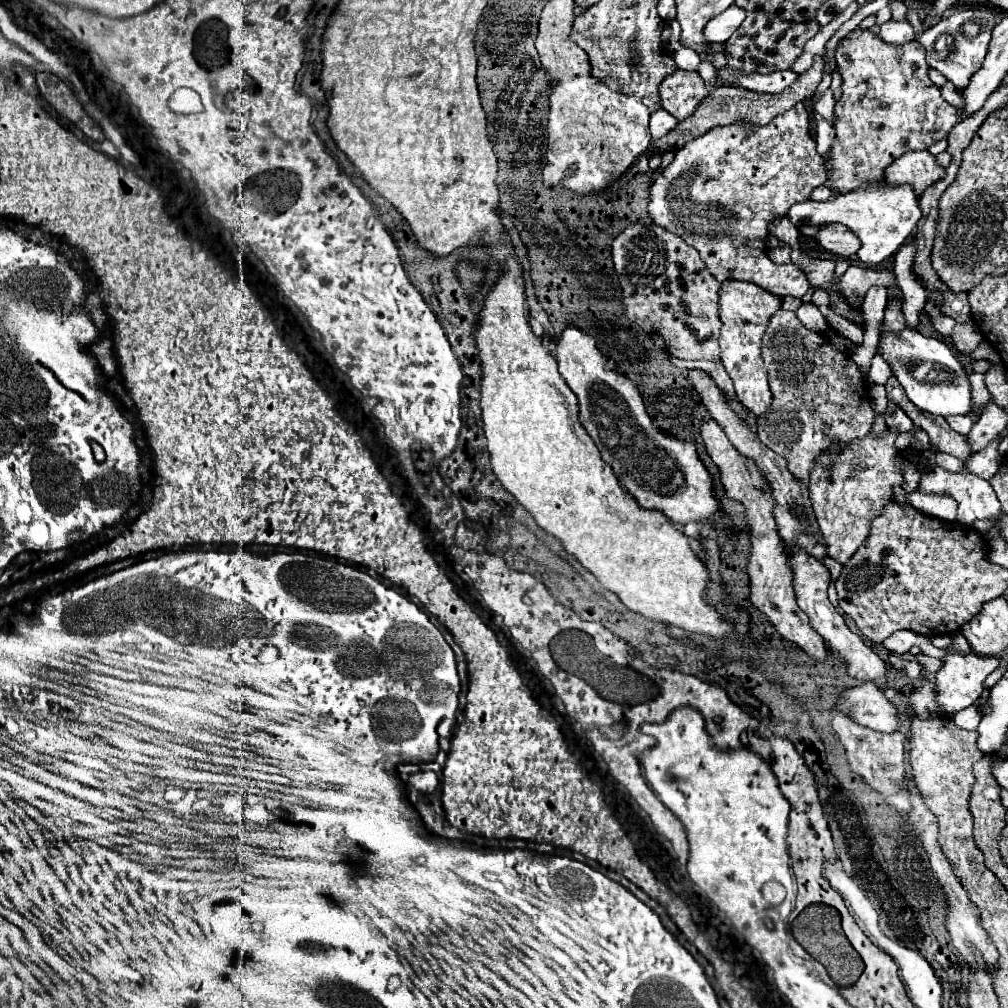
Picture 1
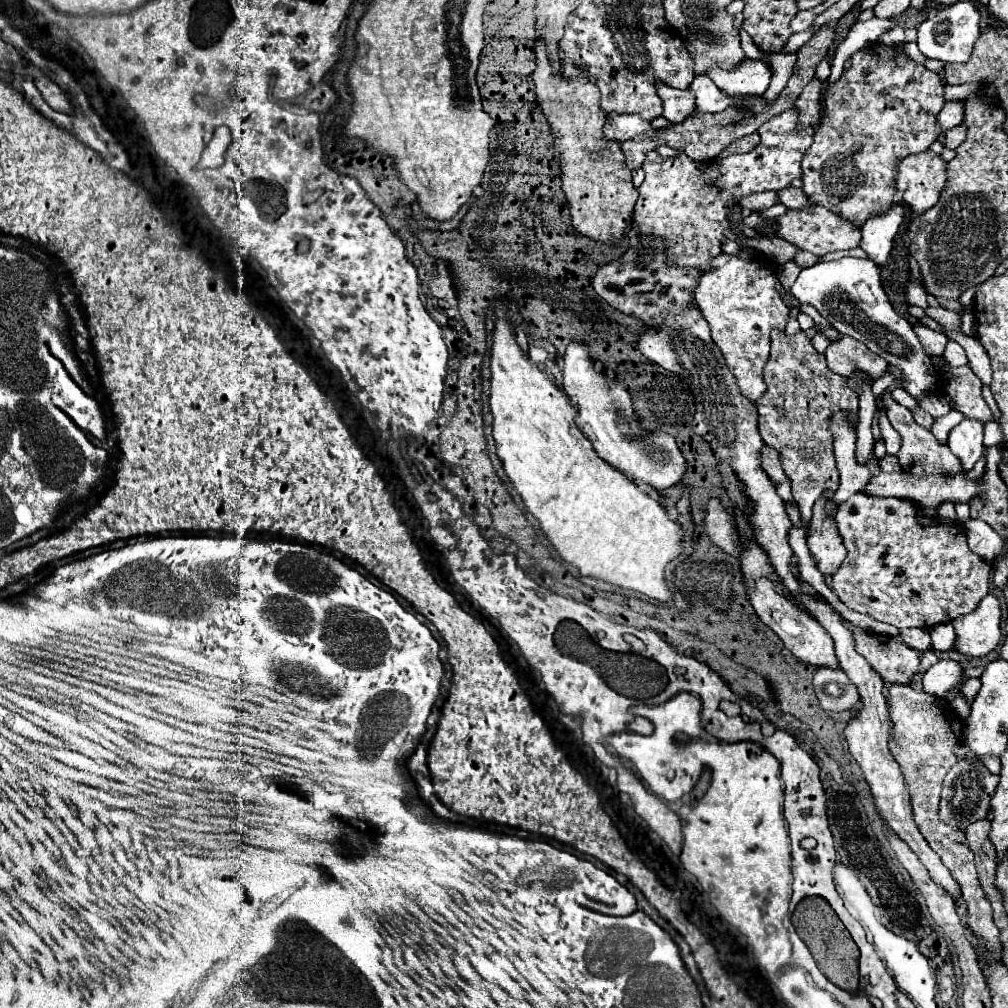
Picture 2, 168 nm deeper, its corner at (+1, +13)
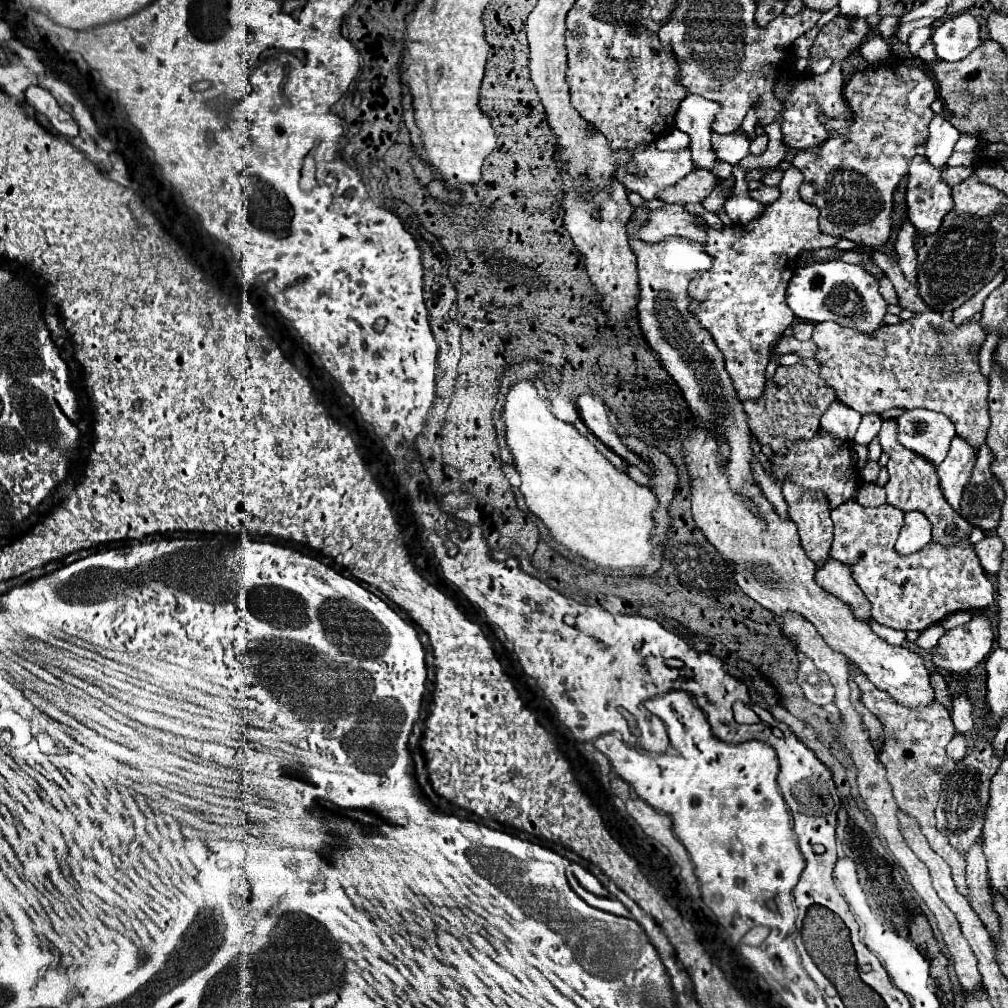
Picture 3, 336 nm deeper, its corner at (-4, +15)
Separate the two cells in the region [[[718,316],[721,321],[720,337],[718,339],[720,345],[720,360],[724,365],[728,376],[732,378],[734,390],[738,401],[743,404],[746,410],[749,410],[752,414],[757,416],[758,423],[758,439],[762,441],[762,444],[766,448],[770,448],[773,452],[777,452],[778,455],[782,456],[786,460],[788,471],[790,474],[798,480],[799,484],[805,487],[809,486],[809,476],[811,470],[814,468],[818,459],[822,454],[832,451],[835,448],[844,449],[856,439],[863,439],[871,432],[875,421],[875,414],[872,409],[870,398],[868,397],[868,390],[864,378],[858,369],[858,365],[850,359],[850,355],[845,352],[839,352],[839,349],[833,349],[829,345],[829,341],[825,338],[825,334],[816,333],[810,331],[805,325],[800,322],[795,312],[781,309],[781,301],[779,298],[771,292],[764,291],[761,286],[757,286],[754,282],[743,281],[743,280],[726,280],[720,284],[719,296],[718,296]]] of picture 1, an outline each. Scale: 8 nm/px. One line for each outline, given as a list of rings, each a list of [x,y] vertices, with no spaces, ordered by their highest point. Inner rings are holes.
[[[726,280],[720,284],[718,316],[721,321],[720,360],[732,378],[738,401],[755,416],[764,415],[772,405],[772,393],[767,380],[767,368],[762,356],[762,338],[770,319],[781,310],[781,301],[771,292],[764,291],[754,282]]]
[[[778,310],[770,319],[768,329],[762,338],[762,356],[767,368],[769,390],[772,393],[772,405],[757,416],[758,439],[766,448],[777,452],[786,460],[788,471],[799,484],[809,486],[809,476],[822,454],[835,448],[844,449],[856,439],[863,439],[871,432],[875,421],[868,390],[858,365],[850,355],[833,349],[825,334],[810,331],[800,322],[795,312]]]

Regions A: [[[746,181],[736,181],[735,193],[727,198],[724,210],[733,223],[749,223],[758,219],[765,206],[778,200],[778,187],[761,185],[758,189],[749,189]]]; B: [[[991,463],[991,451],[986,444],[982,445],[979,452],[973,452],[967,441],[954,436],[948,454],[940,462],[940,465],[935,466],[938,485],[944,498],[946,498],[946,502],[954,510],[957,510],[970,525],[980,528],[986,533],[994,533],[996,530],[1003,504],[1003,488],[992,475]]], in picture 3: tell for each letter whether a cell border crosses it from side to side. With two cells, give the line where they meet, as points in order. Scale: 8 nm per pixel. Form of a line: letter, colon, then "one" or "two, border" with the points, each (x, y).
A: two, border (749, 189), (746, 192), (764, 206)
B: two, border (977, 452), (970, 476), (961, 492), (958, 510)

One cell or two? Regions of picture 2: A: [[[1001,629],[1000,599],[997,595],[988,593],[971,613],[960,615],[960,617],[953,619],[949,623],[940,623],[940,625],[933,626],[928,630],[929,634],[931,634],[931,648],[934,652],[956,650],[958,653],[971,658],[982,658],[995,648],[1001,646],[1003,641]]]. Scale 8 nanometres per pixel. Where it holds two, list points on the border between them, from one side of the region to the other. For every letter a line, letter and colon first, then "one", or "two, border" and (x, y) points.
A: two, border (949, 622), (952, 624), (956, 635), (954, 646), (956, 649)

